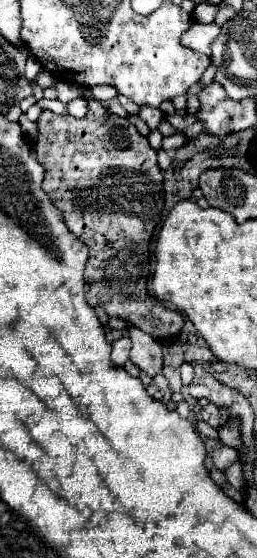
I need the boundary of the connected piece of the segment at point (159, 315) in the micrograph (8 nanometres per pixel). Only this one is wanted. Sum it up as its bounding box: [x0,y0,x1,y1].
[35,101,185,341]

